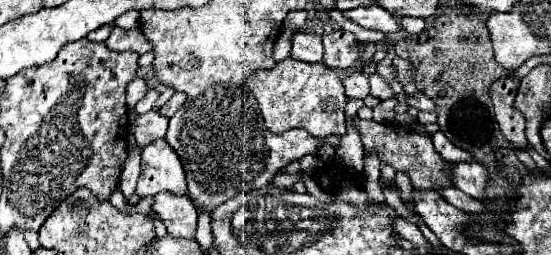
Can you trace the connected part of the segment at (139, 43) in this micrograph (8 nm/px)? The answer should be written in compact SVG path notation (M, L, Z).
M113 28L111 36L105 40L105 46L113 52L125 52L125 50L133 50L137 54L145 54L151 48L151 44L145 40L143 32L139 28L133 30L121 30L121 28Z

